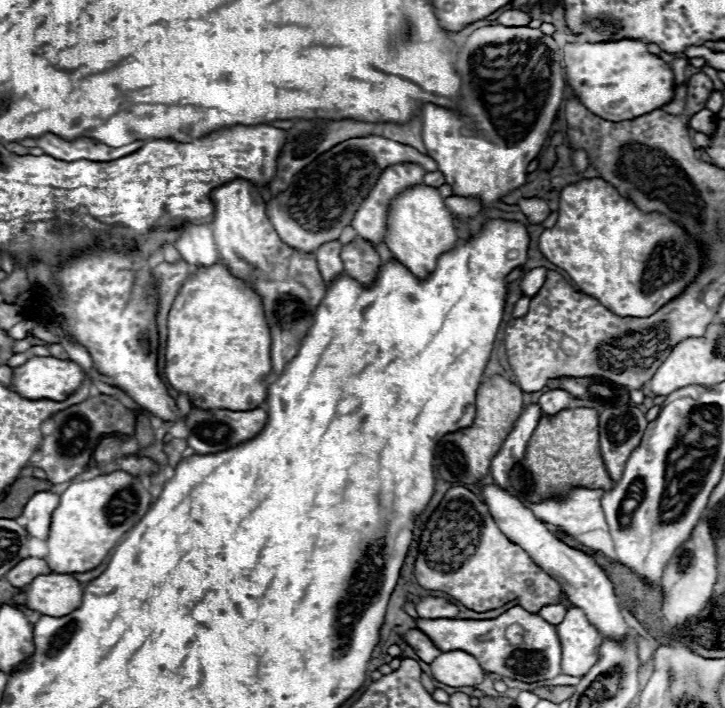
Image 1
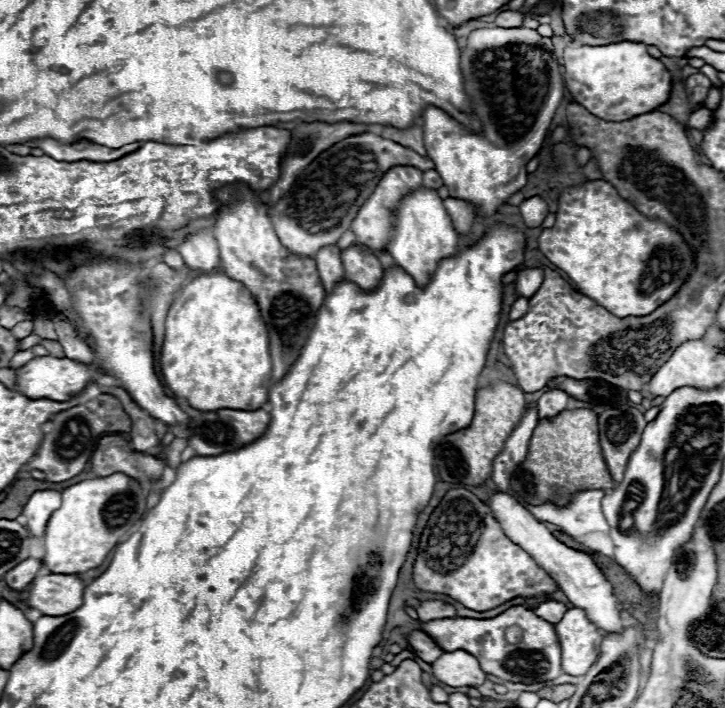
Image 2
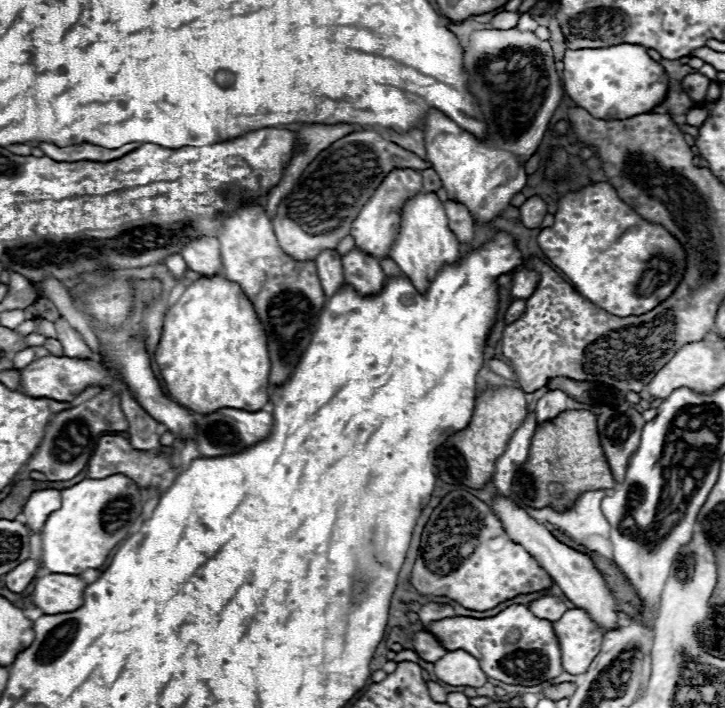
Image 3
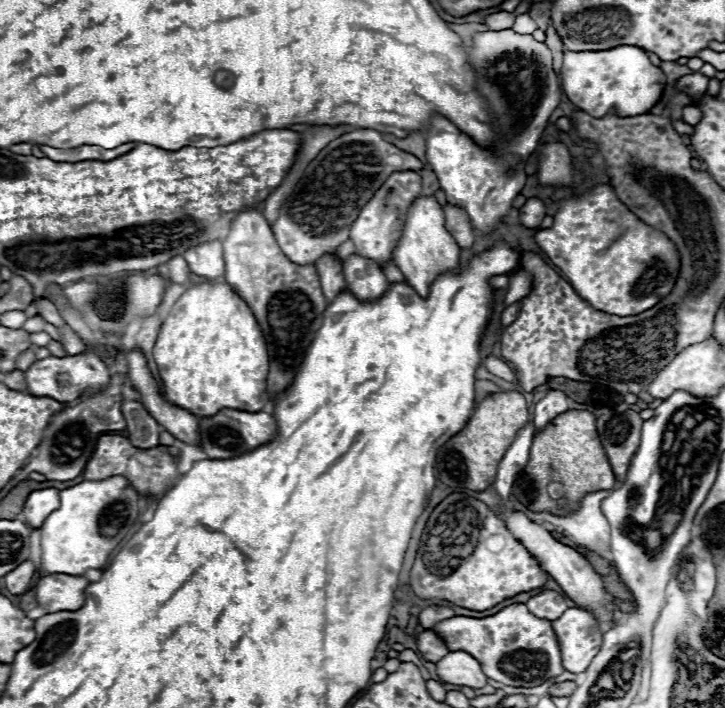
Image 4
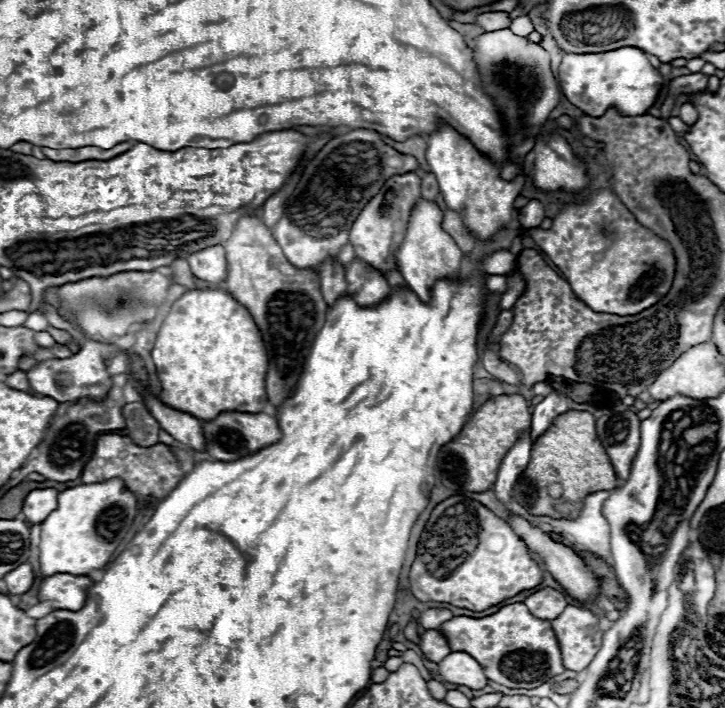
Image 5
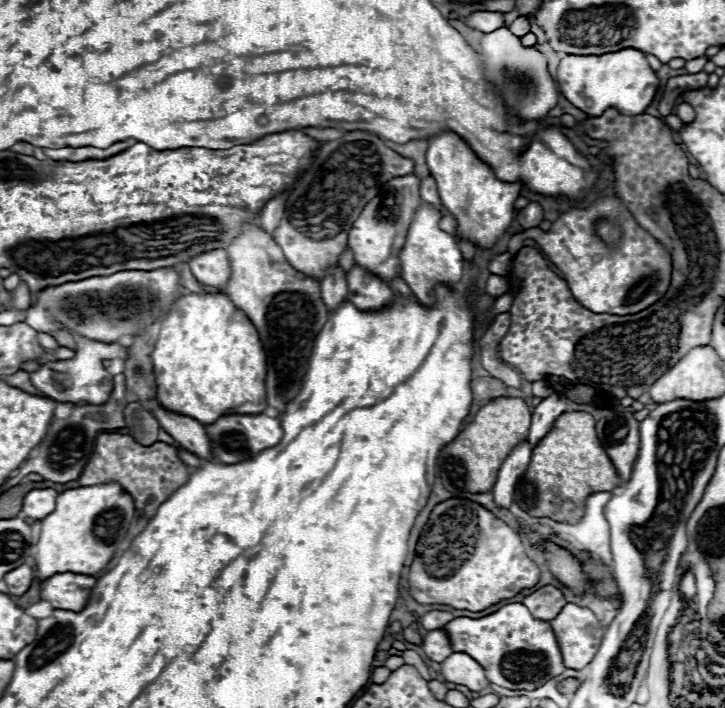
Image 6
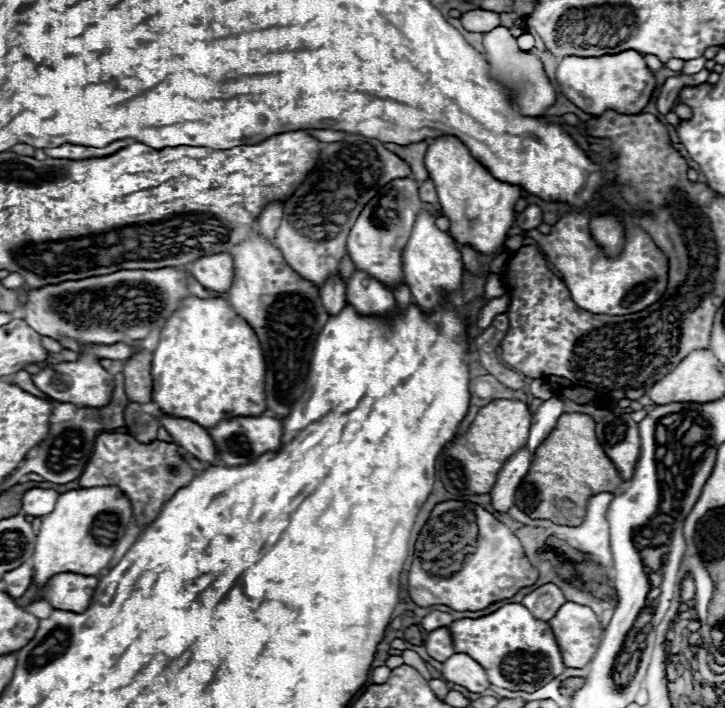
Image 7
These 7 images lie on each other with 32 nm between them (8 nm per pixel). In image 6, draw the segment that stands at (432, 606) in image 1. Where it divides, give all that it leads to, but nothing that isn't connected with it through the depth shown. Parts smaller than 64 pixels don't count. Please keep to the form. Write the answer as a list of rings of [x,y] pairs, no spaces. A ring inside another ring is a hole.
[[[432,610],[428,614],[424,614],[420,618],[420,624],[424,630],[438,630],[442,626],[446,626],[454,616],[450,612],[442,612],[442,610]]]

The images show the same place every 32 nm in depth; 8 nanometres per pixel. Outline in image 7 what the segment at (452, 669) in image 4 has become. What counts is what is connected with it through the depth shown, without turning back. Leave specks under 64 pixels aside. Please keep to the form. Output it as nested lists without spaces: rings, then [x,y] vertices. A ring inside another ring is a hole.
[[[454,654],[442,662],[442,674],[448,682],[464,686],[470,692],[484,692],[490,688],[486,670],[468,654]]]

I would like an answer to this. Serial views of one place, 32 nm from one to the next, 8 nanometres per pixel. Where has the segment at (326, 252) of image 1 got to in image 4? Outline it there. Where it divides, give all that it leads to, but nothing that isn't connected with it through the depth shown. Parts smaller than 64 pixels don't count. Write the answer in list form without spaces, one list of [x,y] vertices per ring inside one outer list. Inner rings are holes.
[[[322,256],[316,264],[318,268],[318,276],[320,276],[320,284],[322,284],[322,294],[328,302],[332,302],[332,298],[336,298],[336,294],[340,294],[342,290],[346,290],[346,280],[344,280],[344,272],[342,272],[342,262],[336,256]]]

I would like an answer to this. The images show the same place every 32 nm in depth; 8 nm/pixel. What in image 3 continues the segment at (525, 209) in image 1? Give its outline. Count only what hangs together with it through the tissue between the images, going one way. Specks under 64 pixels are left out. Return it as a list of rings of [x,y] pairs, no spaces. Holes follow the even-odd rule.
[[[538,196],[528,198],[520,206],[520,220],[526,228],[538,228],[542,224],[542,218],[546,216],[546,204]]]

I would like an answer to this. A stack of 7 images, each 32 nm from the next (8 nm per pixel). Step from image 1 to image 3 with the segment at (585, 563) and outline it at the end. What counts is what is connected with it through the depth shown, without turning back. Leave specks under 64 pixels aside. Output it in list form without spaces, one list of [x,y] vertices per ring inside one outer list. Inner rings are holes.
[[[498,496],[494,506],[492,506],[494,514],[500,518],[502,526],[506,528],[506,532],[510,534],[510,538],[518,544],[524,546],[524,550],[528,550],[528,554],[532,554],[532,558],[536,558],[536,562],[550,574],[550,578],[562,588],[562,592],[566,594],[566,598],[570,602],[574,602],[574,606],[586,610],[592,620],[598,626],[604,626],[608,630],[618,626],[618,616],[616,616],[616,600],[612,596],[612,592],[608,590],[602,574],[594,568],[592,560],[582,554],[576,552],[574,548],[558,542],[542,524],[538,524],[536,520],[532,520],[522,508],[514,506],[514,502],[510,498]]]

